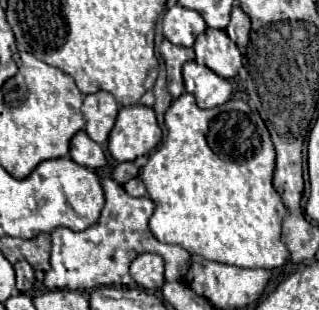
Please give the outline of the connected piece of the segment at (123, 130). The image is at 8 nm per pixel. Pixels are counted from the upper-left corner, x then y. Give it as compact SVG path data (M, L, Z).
M141 104L125 106L119 110L117 122L107 138L107 150L115 162L131 162L155 150L161 136L163 132L151 108Z

